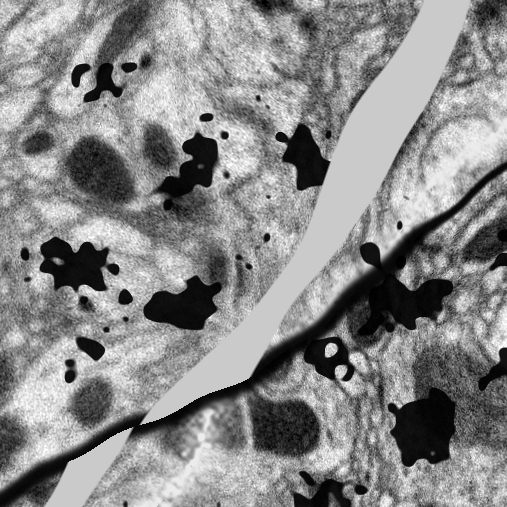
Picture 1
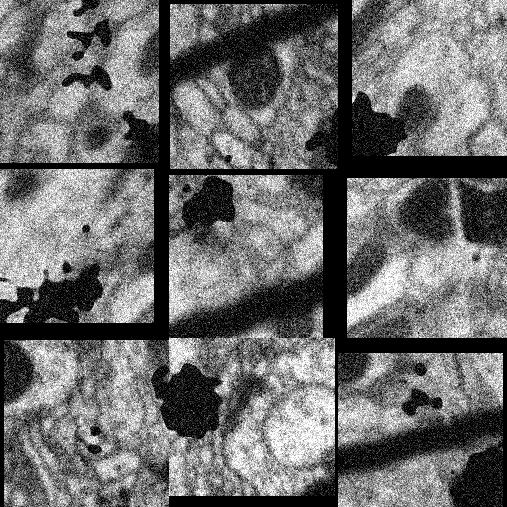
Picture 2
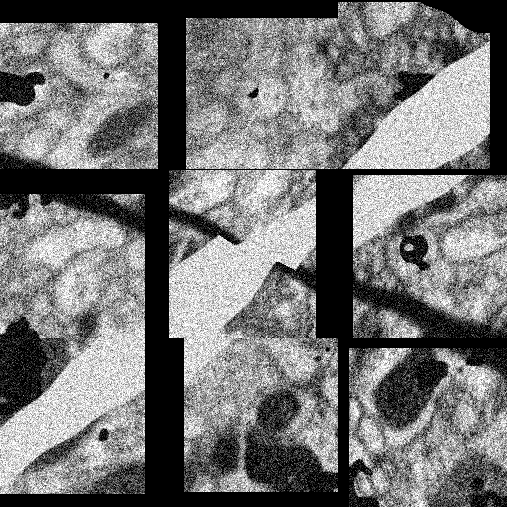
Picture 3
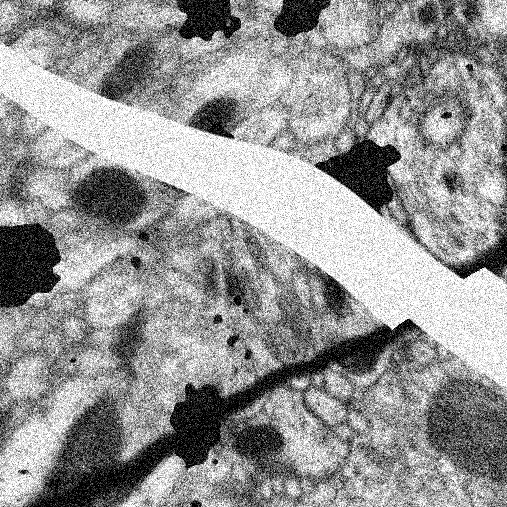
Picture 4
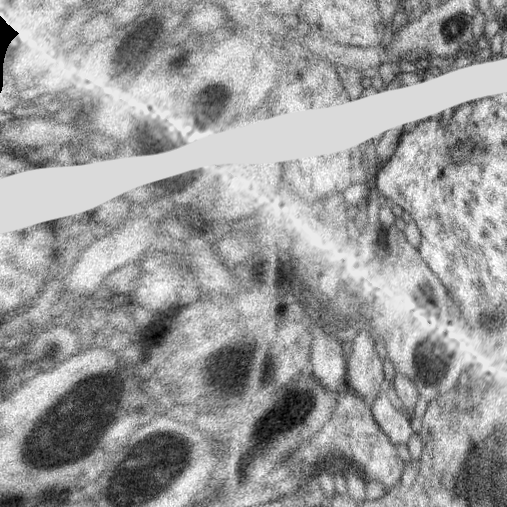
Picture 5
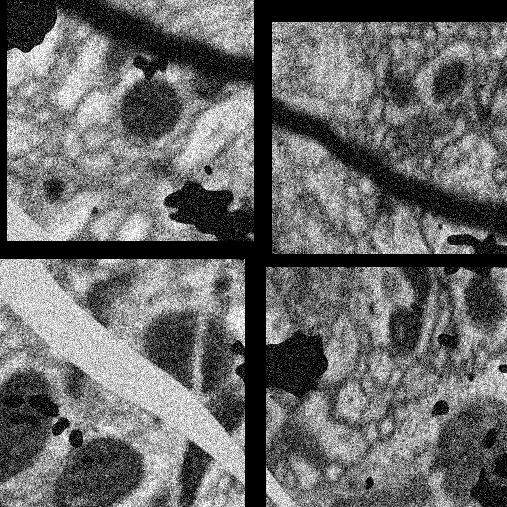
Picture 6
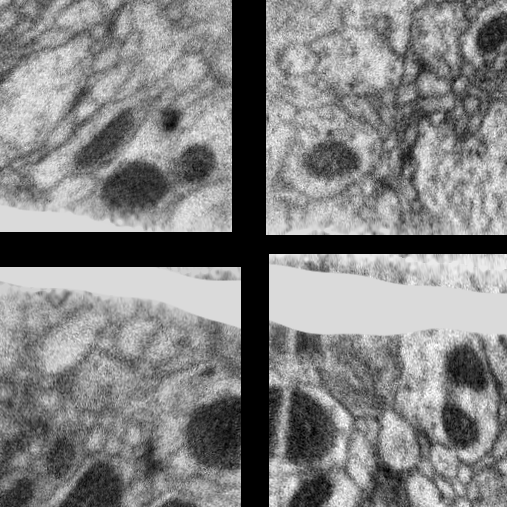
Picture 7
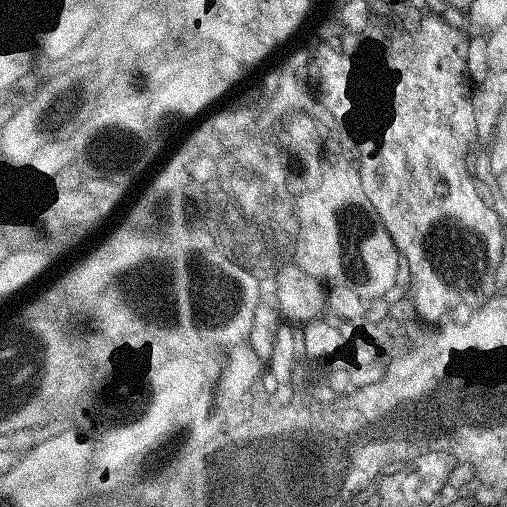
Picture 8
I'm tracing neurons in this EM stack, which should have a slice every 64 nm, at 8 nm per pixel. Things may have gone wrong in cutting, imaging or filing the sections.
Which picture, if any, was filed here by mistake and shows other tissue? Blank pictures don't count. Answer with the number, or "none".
none

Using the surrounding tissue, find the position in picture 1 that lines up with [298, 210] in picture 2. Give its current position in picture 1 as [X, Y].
[69, 201]

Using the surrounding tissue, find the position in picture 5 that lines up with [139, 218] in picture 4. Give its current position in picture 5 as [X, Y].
[189, 188]

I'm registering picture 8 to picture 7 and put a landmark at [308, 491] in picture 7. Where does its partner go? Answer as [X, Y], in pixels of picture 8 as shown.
[215, 362]

